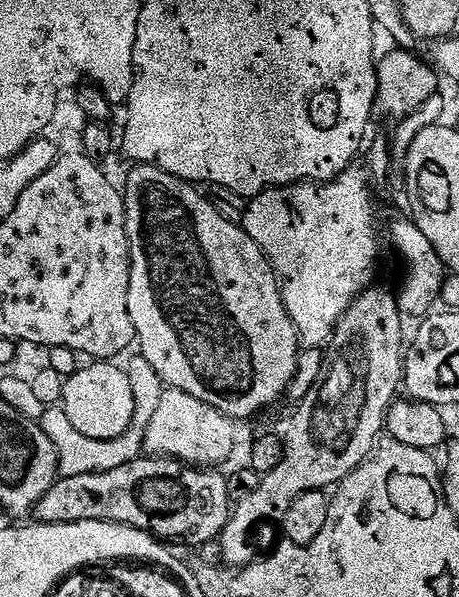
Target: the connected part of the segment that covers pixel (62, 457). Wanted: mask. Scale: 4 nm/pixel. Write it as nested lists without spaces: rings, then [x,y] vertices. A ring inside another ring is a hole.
[[[134,355],[130,359],[127,372],[135,395],[135,415],[127,431],[123,431],[123,435],[110,441],[87,439],[87,435],[79,435],[79,431],[71,427],[71,419],[67,419],[64,409],[60,407],[46,408],[45,414],[39,418],[47,439],[55,443],[57,467],[61,477],[115,471],[115,467],[123,467],[123,463],[131,463],[142,456],[145,448],[145,432],[151,423],[151,417],[159,408],[159,399],[163,399],[167,386],[155,371],[155,367],[151,367],[151,363],[147,363],[147,359],[140,355]]]

